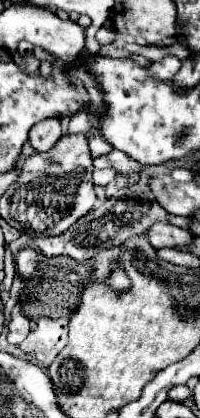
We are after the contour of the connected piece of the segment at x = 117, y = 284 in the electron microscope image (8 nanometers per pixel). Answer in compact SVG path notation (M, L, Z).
M117 269L109 279L109 287L117 293L127 293L131 289L131 281L123 269Z

